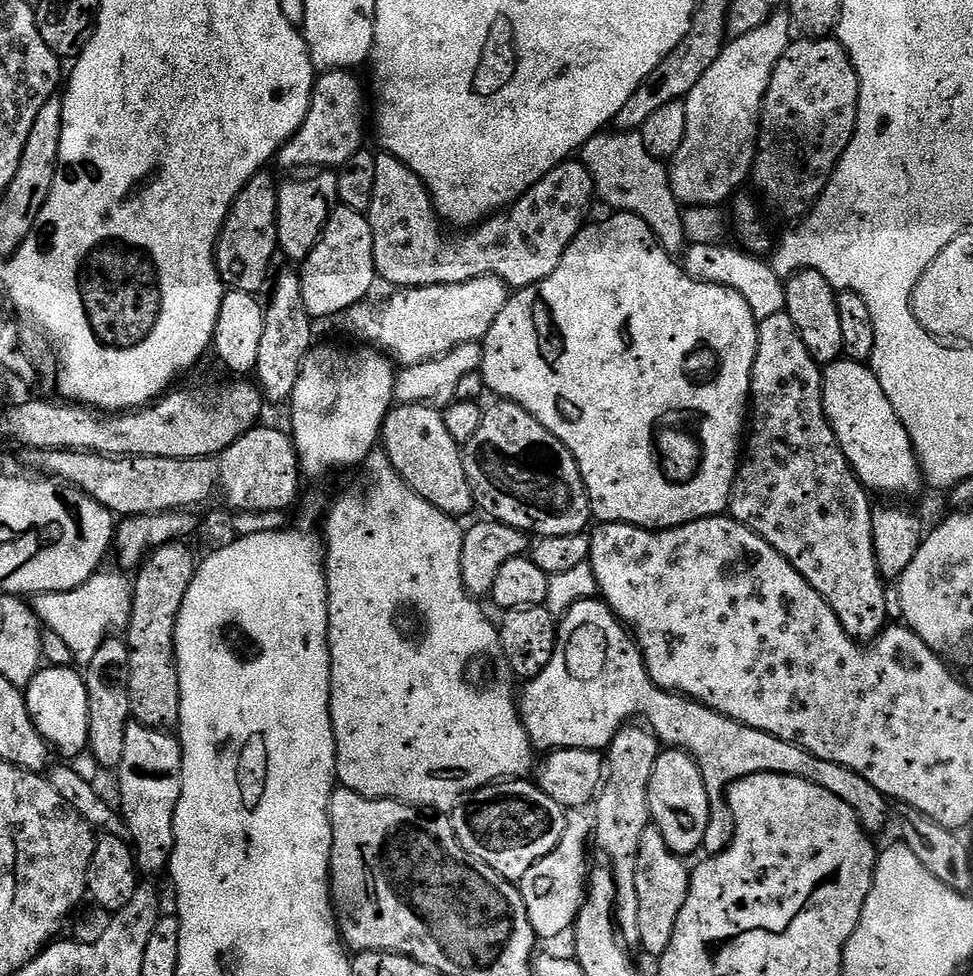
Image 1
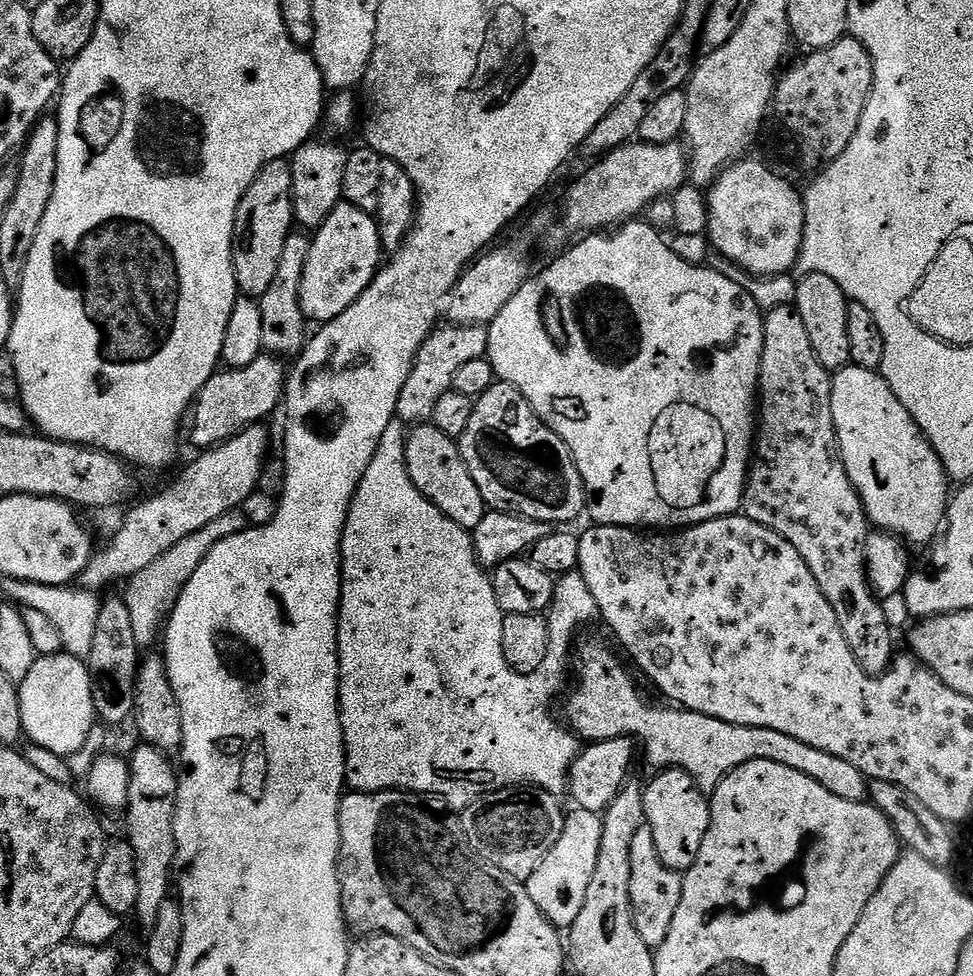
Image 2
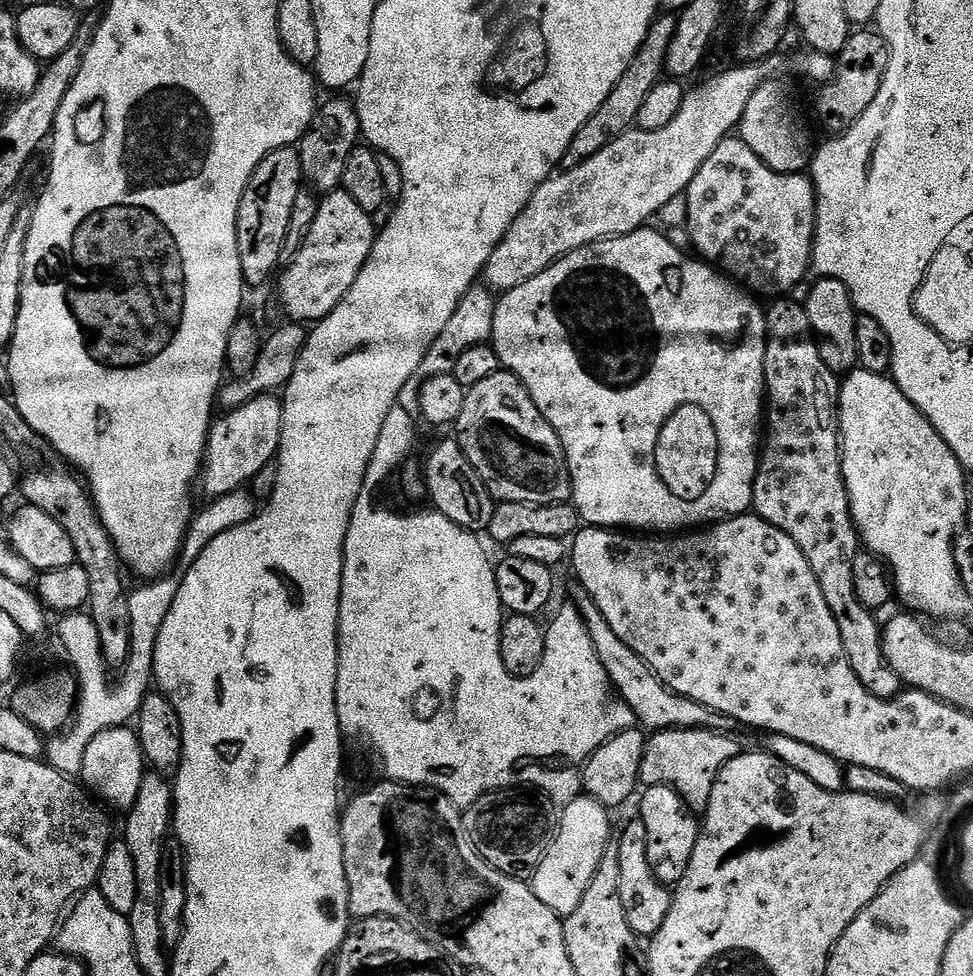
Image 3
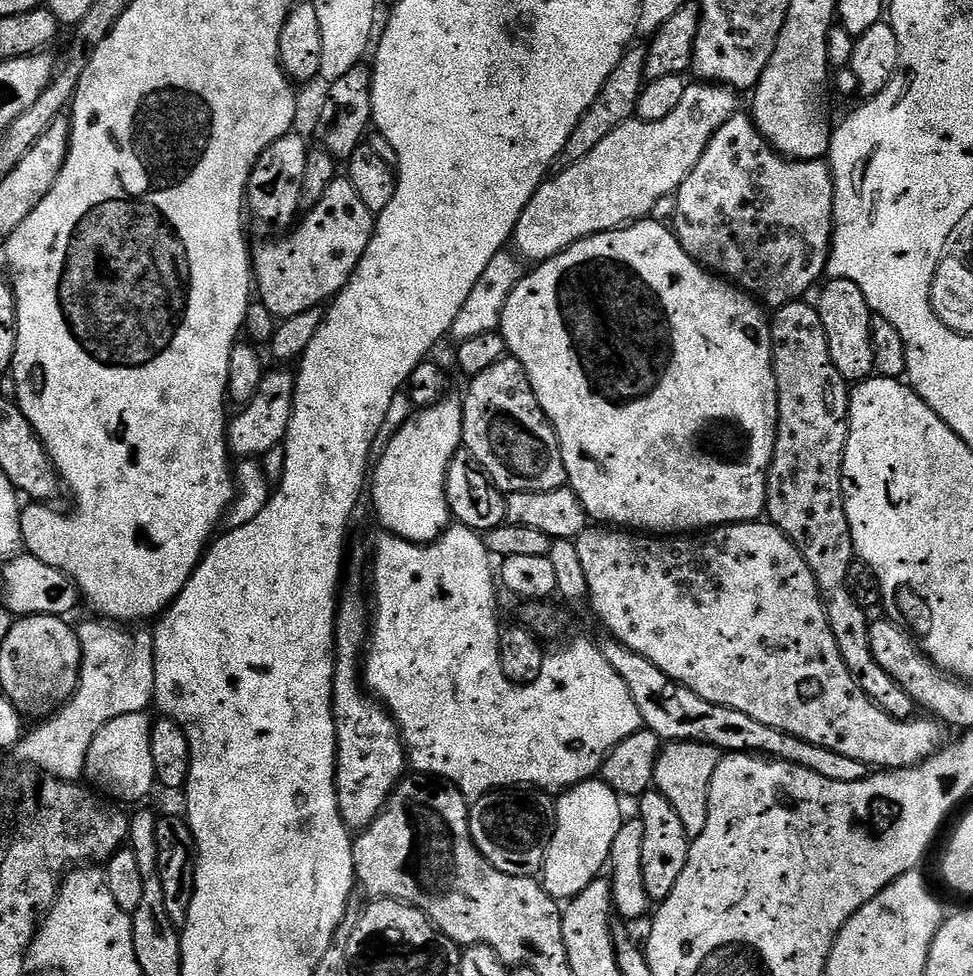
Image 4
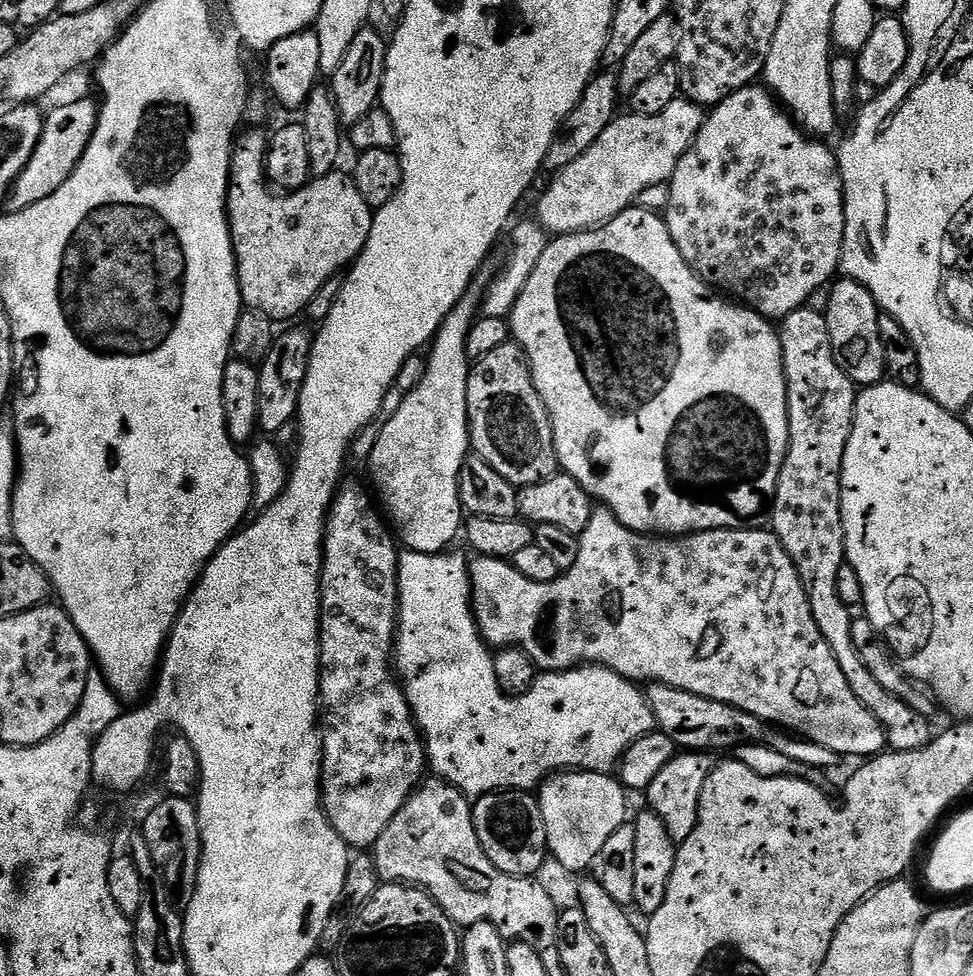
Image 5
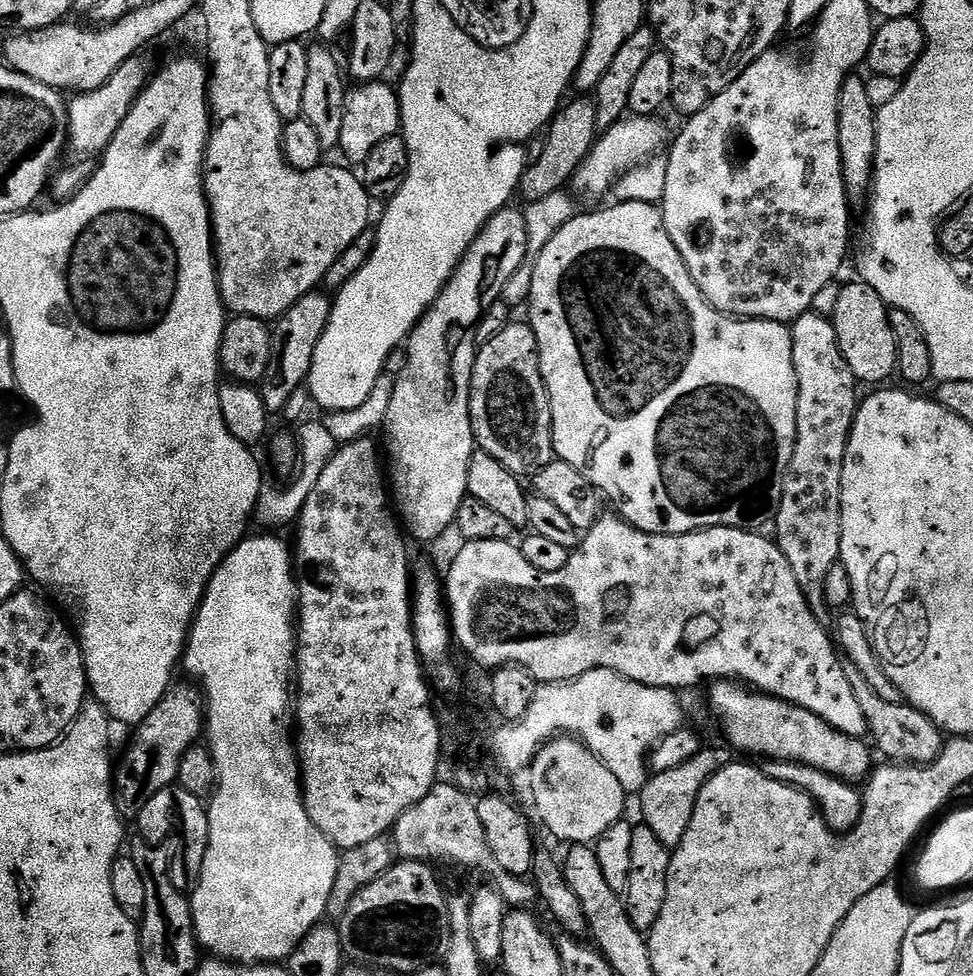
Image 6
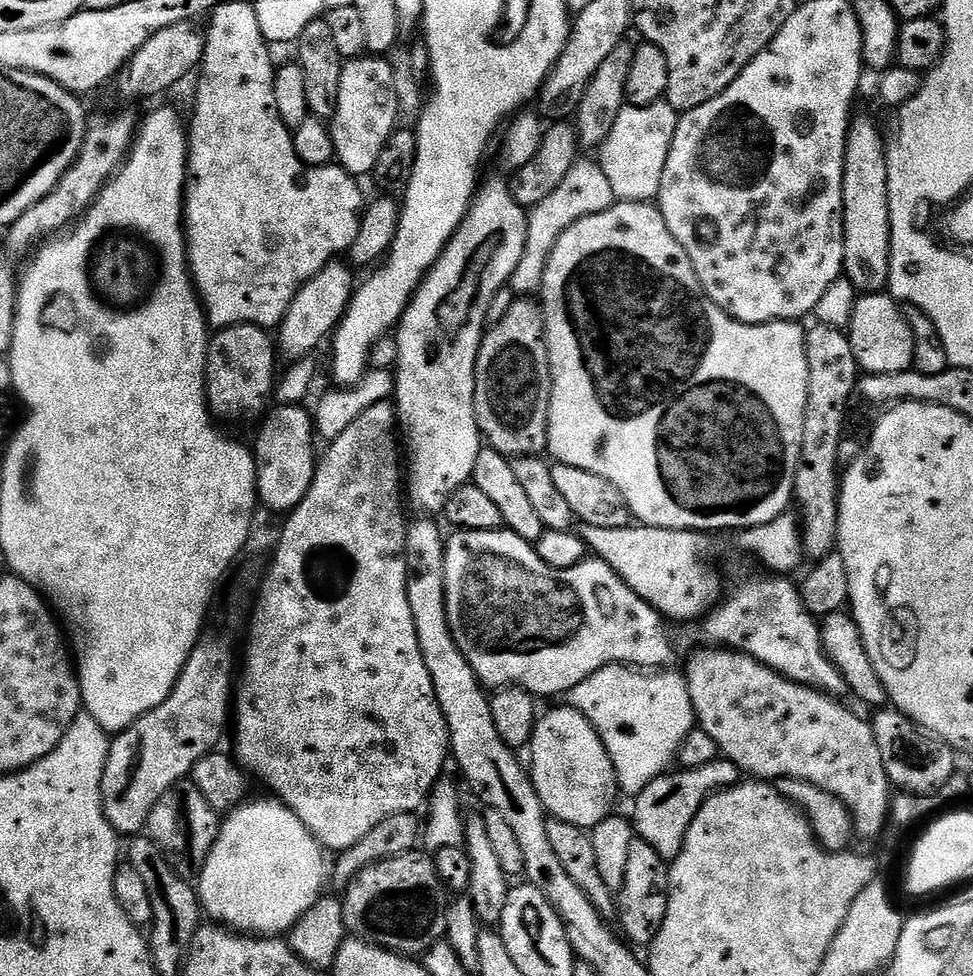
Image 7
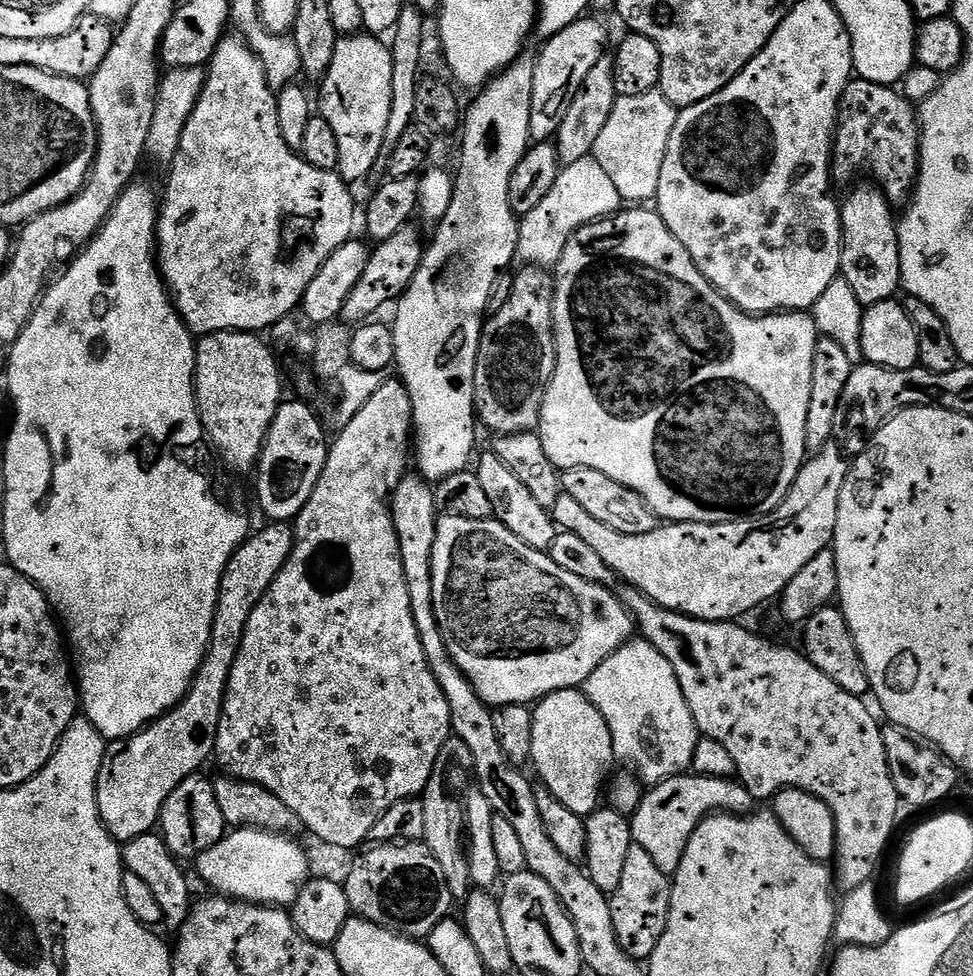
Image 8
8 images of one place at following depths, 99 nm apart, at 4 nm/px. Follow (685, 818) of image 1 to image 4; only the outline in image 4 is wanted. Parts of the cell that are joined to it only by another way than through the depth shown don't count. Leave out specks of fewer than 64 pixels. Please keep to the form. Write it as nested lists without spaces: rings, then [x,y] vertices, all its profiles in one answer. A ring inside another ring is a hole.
[[[649,790],[639,797],[638,804],[638,818],[642,822],[642,882],[646,886],[649,901],[659,902],[670,898],[674,886],[678,886],[678,878],[682,870],[686,870],[690,840],[682,830],[678,814],[670,802],[666,802],[663,794]]]

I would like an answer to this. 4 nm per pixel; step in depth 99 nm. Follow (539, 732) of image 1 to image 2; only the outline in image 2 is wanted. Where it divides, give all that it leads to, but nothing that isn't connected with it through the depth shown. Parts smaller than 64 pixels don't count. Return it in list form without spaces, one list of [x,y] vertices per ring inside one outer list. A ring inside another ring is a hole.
[[[577,639],[574,644],[574,672],[576,668],[576,685],[567,693],[568,705],[564,708],[563,719],[567,727],[575,732],[577,737],[584,742],[595,742],[601,739],[602,734],[637,734],[644,739],[642,752],[648,755],[648,760],[653,764],[653,769],[680,768],[694,778],[694,782],[705,794],[710,794],[738,766],[748,760],[769,760],[782,762],[782,766],[790,766],[790,770],[798,770],[806,774],[806,778],[814,778],[818,786],[826,786],[830,794],[838,798],[846,798],[850,802],[864,800],[868,795],[869,779],[861,774],[858,766],[850,766],[843,758],[834,758],[834,754],[826,754],[826,750],[814,750],[814,746],[806,746],[806,742],[798,742],[798,738],[790,738],[786,734],[778,734],[778,730],[765,728],[751,728],[738,726],[730,722],[722,722],[718,718],[710,718],[706,714],[689,712],[679,706],[664,706],[668,708],[655,708],[644,701],[638,685],[632,681],[630,673],[624,669],[625,661],[616,657],[617,649],[604,640]]]

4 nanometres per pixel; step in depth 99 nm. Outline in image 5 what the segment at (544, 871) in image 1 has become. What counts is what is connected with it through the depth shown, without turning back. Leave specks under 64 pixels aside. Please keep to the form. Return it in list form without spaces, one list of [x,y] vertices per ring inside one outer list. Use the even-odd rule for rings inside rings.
[[[561,770],[548,777],[538,789],[542,818],[546,822],[546,838],[551,859],[557,860],[568,872],[584,872],[600,858],[602,846],[606,846],[610,834],[618,830],[629,819],[628,796],[623,784],[615,775],[602,772]]]

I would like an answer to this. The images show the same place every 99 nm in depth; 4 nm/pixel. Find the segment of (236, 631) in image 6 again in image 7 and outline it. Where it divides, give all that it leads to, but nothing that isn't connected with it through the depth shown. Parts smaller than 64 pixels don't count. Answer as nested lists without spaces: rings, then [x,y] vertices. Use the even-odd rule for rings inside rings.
[[[275,798],[249,799],[223,817],[220,839],[214,842],[212,855],[198,877],[200,907],[209,921],[241,934],[275,936],[287,934],[321,899],[320,887],[326,884],[325,849],[310,834],[310,830],[288,807]]]

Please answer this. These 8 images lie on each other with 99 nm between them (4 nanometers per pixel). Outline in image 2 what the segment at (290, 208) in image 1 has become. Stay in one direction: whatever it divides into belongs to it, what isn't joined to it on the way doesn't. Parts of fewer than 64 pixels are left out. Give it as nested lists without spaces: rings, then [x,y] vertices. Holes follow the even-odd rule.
[[[313,138],[293,152],[292,165],[292,214],[295,223],[304,230],[315,230],[330,218],[334,206],[344,199],[342,194],[342,173],[346,171],[348,152],[328,140]]]

